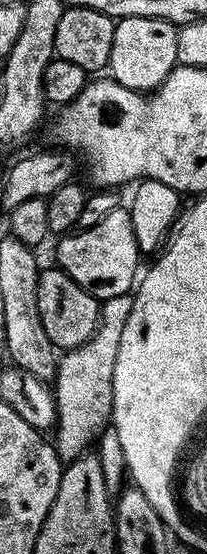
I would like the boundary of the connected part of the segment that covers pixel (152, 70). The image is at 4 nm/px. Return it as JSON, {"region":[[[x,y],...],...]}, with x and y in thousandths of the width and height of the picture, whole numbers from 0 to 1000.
{"region":[[[618,31],[575,34],[551,43],[541,60],[541,96],[522,116],[527,141],[556,143],[580,153],[599,153],[643,164],[691,168],[739,168],[758,164],[763,155],[831,132],[831,125],[865,119],[850,103],[850,67],[860,51],[836,49],[812,38],[758,34],[754,31]]]}

